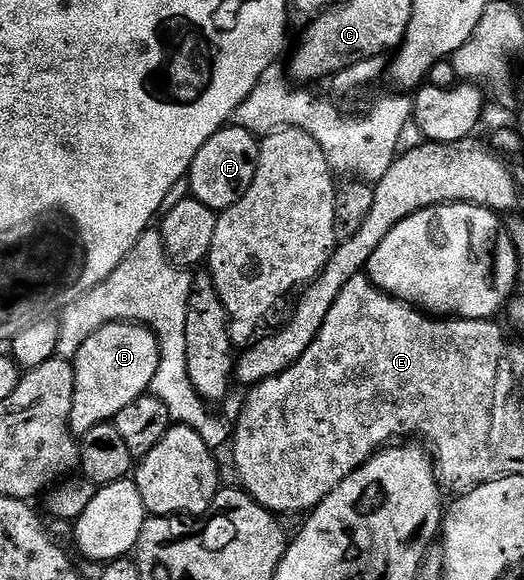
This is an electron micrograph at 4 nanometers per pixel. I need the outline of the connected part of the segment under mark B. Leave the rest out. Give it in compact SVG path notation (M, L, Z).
M107 324L101 330L97 330L90 338L85 338L85 342L81 346L81 350L77 350L74 361L75 365L75 381L73 382L73 410L71 411L71 430L76 437L82 438L86 432L93 430L93 426L98 424L106 424L114 421L117 414L121 414L121 410L125 410L125 406L129 406L129 402L133 402L137 398L148 395L151 383L153 382L153 374L157 374L157 366L159 365L159 340L155 333L149 328L143 327L142 324Z

